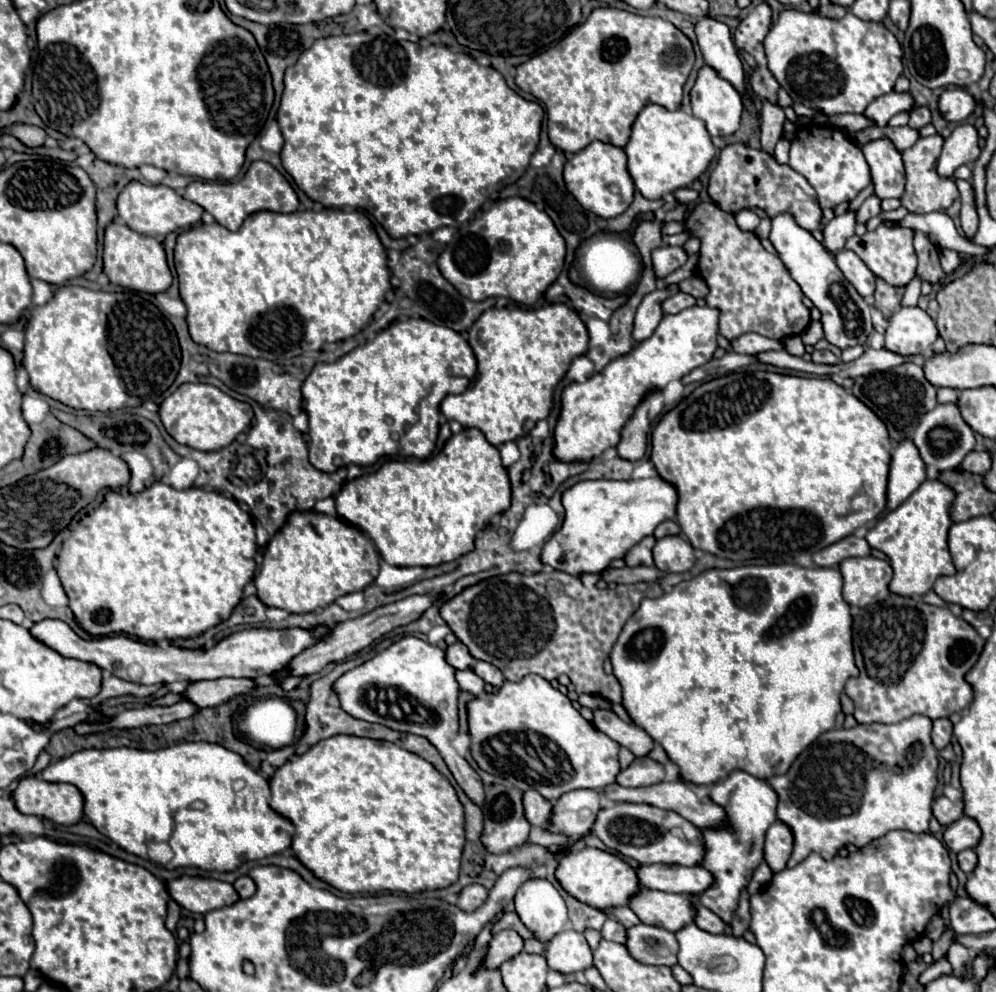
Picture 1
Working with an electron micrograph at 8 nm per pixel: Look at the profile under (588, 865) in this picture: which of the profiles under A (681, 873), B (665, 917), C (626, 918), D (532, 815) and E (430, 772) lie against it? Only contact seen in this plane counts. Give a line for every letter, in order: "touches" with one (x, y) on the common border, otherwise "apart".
A: touches (636, 878)
B: touches (632, 895)
C: touches (616, 906)
D: apart
E: apart

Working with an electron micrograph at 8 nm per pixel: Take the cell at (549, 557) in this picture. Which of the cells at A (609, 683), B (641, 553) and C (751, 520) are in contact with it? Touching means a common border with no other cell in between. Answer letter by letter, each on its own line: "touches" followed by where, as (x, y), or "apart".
A: touches (563, 571)
B: touches (635, 544)
C: touches (675, 491)

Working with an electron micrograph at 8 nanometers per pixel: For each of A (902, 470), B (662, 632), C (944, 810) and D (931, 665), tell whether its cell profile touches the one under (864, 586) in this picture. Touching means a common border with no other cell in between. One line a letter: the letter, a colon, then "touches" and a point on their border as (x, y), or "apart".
A: apart
B: touches (842, 588)
C: apart
D: touches (876, 602)

